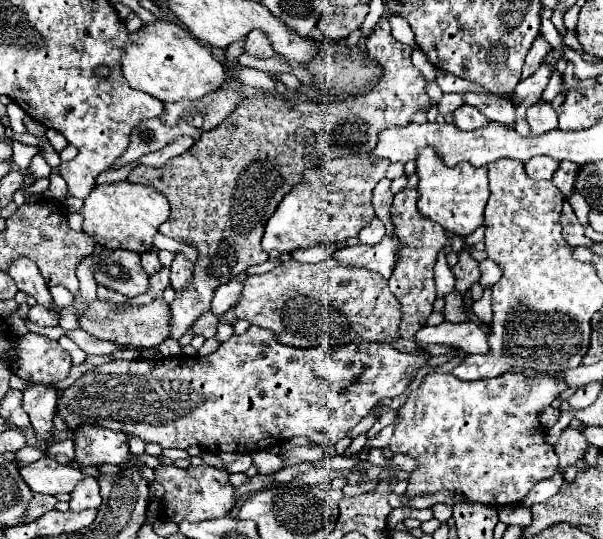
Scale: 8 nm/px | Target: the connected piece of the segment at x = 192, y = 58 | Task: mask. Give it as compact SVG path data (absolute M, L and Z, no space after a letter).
M156 20L154 24L132 32L132 40L122 60L122 74L134 90L146 92L162 102L200 100L218 90L226 80L224 66L204 44L200 44L186 28L164 20Z

